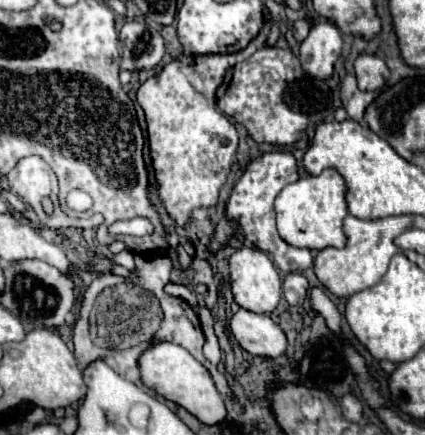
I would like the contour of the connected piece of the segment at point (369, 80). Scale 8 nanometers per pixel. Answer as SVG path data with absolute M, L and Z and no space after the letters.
M360 54L354 60L354 72L360 90L378 90L390 76L386 62L380 56L370 56L370 54Z

